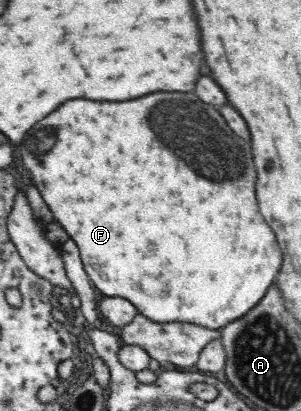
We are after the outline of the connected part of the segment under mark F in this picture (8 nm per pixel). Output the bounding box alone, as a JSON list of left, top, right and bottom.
[19,91,283,330]

